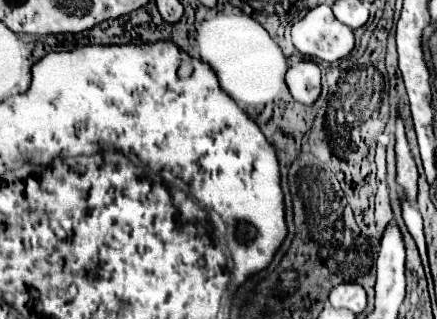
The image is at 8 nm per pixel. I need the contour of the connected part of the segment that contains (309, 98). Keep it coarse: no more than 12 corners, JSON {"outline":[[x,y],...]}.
{"outline":[[299,61],[287,71],[295,101],[313,105],[321,93],[315,61]]}

